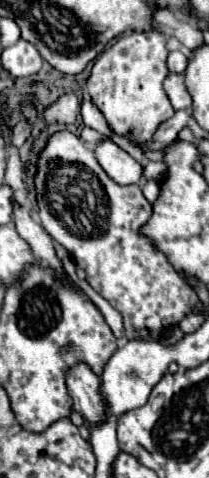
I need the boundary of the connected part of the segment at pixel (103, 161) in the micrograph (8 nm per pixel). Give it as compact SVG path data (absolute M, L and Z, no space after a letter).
M105 140L97 146L95 156L97 156L97 162L101 164L101 168L107 172L107 176L121 186L139 184L139 180L143 178L143 166L109 140Z

